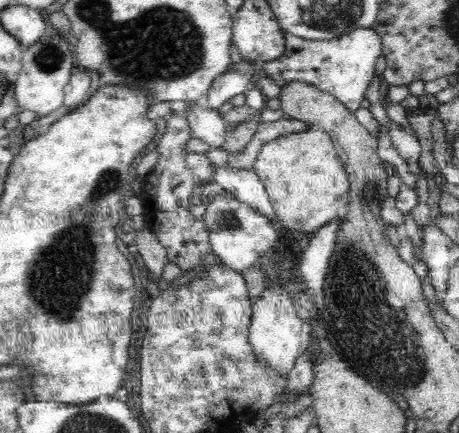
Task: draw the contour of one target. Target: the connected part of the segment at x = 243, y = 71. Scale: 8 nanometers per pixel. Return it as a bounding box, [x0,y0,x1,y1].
[205,61,254,110]

